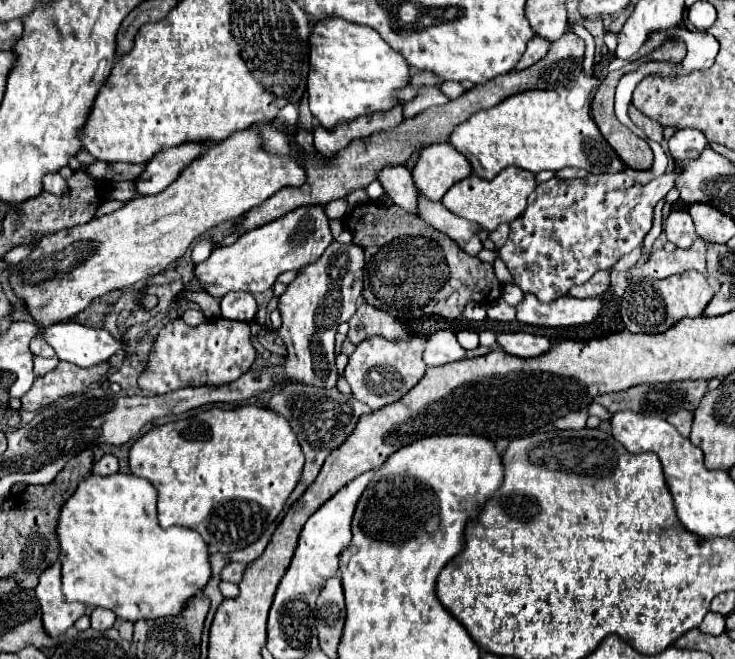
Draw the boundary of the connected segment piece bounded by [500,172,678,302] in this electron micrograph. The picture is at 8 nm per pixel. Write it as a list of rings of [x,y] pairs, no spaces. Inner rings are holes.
[[[626,172],[616,174],[588,174],[584,178],[560,180],[552,178],[536,186],[536,190],[528,196],[528,208],[510,224],[510,236],[506,244],[500,248],[500,258],[512,272],[514,284],[518,284],[524,292],[534,294],[542,302],[554,302],[564,296],[574,284],[584,284],[598,270],[612,268],[624,254],[632,252],[652,228],[654,206],[666,196],[668,190],[674,188],[678,172],[664,174],[654,178],[646,186],[638,186],[634,178],[628,178]],[[536,258],[584,258],[584,260],[536,260]]]

